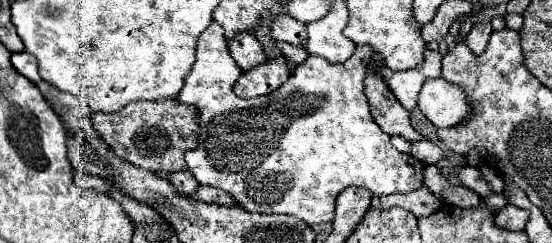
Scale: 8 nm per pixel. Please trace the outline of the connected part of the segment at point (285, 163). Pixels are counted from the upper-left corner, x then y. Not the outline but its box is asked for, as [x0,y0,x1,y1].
[177,22,423,226]

